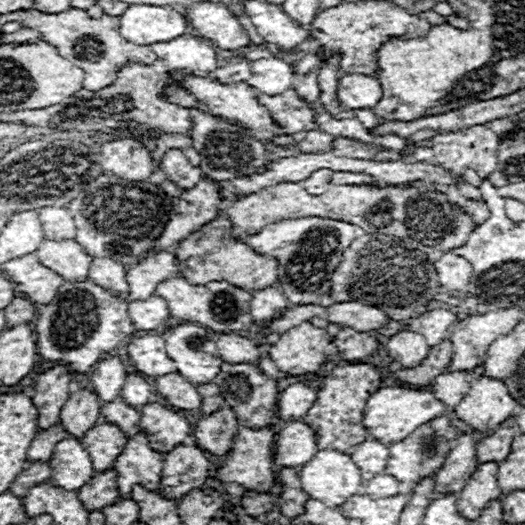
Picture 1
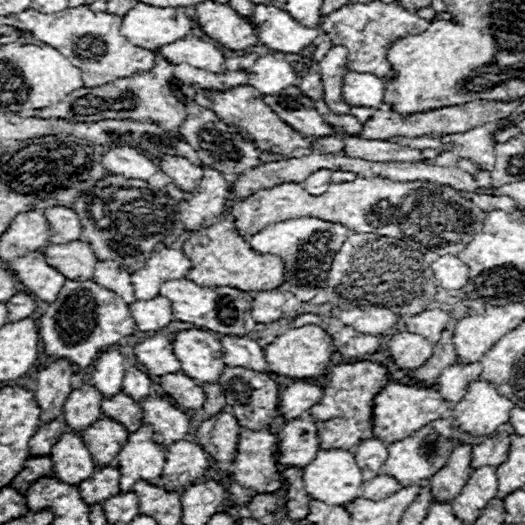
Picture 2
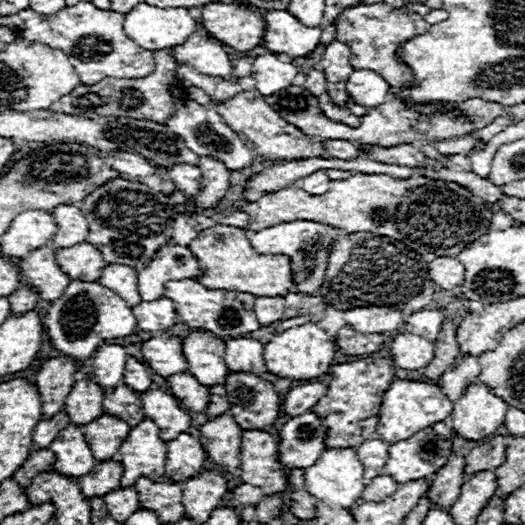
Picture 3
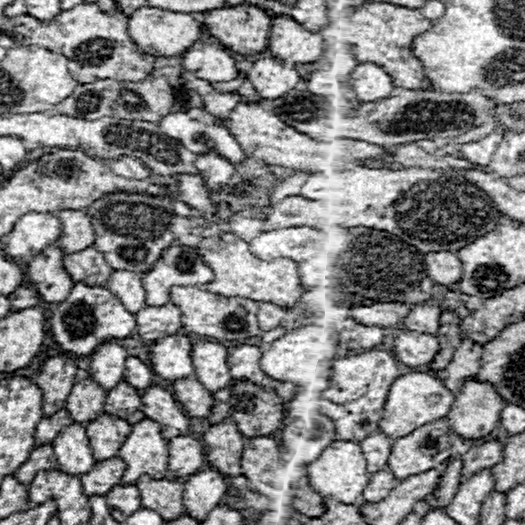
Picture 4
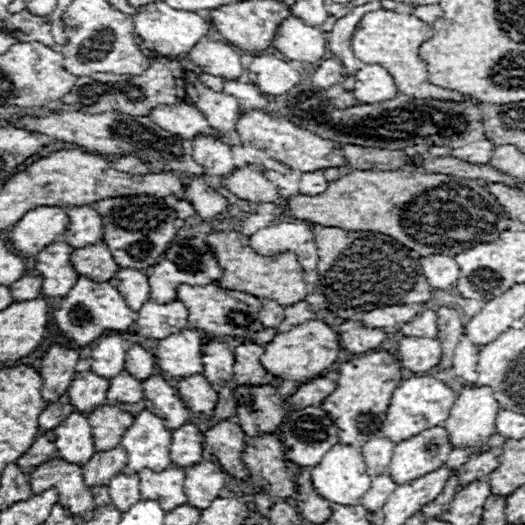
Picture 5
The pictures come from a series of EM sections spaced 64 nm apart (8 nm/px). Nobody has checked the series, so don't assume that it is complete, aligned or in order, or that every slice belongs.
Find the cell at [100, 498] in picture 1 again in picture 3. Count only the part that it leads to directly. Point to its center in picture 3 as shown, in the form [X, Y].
[106, 477]

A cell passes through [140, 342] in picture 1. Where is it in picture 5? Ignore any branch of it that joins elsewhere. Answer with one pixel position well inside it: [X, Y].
[181, 357]

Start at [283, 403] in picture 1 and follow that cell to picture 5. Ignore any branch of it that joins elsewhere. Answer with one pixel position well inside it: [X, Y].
[314, 392]

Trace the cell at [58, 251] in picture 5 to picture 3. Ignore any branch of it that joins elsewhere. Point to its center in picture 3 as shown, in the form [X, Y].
[40, 270]

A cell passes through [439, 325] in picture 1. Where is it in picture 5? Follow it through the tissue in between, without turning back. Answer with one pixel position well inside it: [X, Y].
[427, 326]

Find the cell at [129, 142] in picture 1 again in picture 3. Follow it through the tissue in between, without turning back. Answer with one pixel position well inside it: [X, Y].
[134, 166]

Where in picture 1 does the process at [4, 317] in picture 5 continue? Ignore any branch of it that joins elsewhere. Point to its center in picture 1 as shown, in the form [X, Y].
[12, 356]

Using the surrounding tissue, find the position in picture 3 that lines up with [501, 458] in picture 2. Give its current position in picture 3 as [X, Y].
[501, 458]

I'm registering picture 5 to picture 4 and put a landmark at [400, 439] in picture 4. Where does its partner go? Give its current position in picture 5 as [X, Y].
[400, 443]

